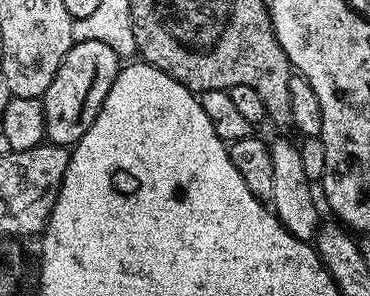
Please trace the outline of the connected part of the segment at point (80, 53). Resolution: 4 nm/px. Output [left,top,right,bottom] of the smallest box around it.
[41,41,120,148]

